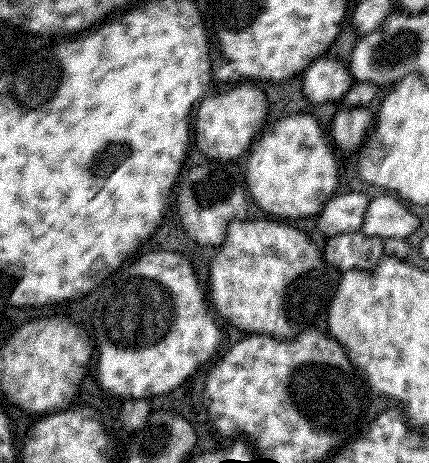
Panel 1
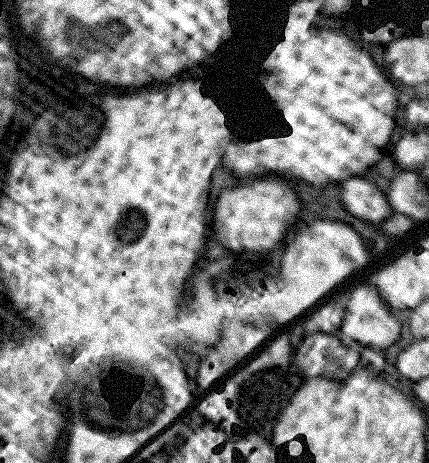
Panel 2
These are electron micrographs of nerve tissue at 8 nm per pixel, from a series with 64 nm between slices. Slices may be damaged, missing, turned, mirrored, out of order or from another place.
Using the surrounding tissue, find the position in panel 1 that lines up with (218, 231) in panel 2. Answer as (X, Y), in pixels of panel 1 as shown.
(200, 140)

